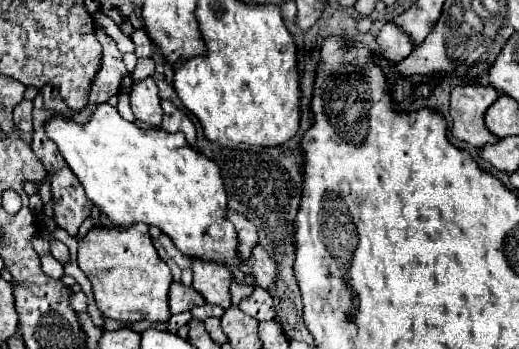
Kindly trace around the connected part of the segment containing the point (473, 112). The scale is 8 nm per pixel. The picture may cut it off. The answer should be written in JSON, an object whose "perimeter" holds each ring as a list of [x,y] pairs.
{"perimeter":[[[489,84],[455,86],[451,92],[451,134],[475,148],[495,144],[499,138],[485,128],[483,114],[497,98],[497,90]]]}

